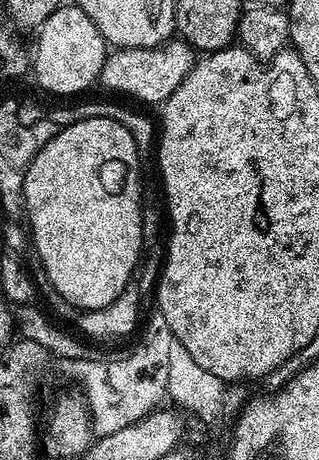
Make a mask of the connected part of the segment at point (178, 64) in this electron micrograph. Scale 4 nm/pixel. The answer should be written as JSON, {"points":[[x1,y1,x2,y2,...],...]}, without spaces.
{"points":[[169,39,153,49,113,48,104,60,100,72,99,84,113,89,116,93,125,93,136,101,145,101,148,105,159,106,167,101,174,91,178,91,178,83,186,79,194,64,194,50,183,39]]}

